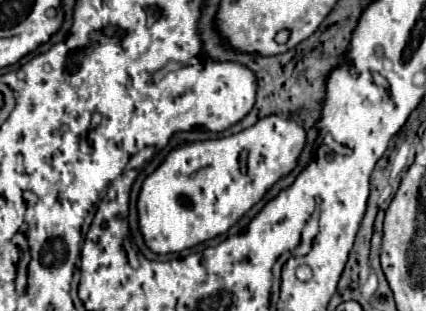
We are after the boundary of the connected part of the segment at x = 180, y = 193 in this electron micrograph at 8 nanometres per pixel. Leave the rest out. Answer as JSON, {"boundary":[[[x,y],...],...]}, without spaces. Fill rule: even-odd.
{"boundary":[[[263,117],[253,127],[221,139],[173,149],[141,187],[137,209],[145,243],[155,253],[175,253],[227,233],[265,193],[289,175],[307,143],[305,127],[293,117]]]}

